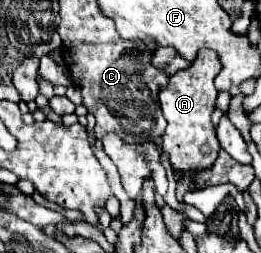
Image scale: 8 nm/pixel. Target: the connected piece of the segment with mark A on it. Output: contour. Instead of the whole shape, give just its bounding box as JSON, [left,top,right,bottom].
[158,49,222,171]

